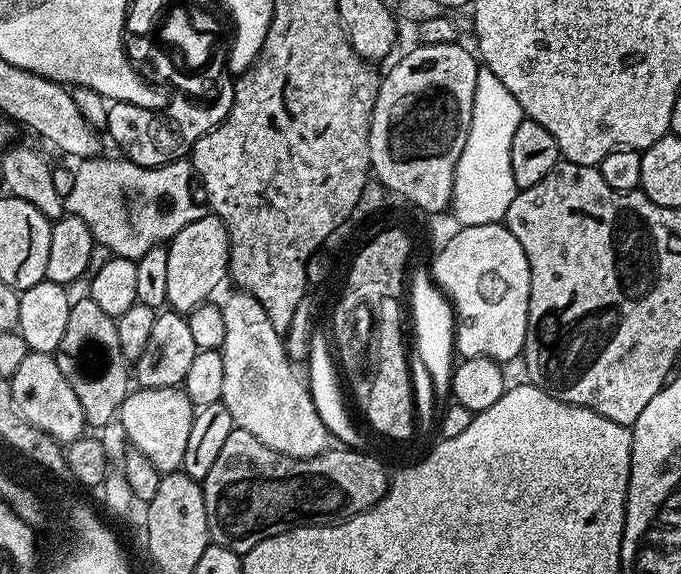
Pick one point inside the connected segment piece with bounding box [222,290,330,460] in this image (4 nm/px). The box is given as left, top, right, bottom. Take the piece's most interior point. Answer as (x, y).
(266, 397)

